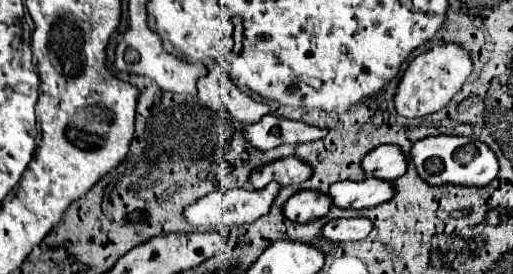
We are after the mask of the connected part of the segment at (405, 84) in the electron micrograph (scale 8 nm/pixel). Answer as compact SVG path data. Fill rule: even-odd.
M434 45L416 59L412 59L398 83L394 93L394 107L402 117L424 117L434 111L440 111L454 93L460 91L466 77L470 75L472 61L466 51L458 45Z

